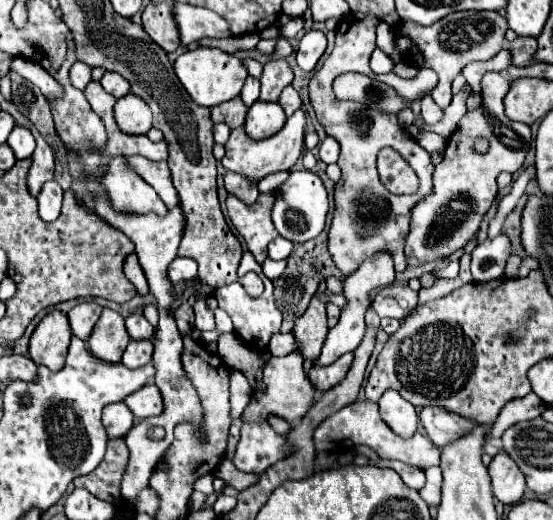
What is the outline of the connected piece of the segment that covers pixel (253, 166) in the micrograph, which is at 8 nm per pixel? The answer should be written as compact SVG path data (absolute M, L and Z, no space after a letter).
M301 109L295 111L287 119L285 127L277 135L273 135L271 139L253 141L247 137L243 127L233 129L229 141L225 143L225 157L221 159L221 165L227 171L247 177L247 181L259 183L265 175L277 173L277 171L289 171L295 165L295 161L301 157L301 151L303 151L303 137L305 137L305 113Z

